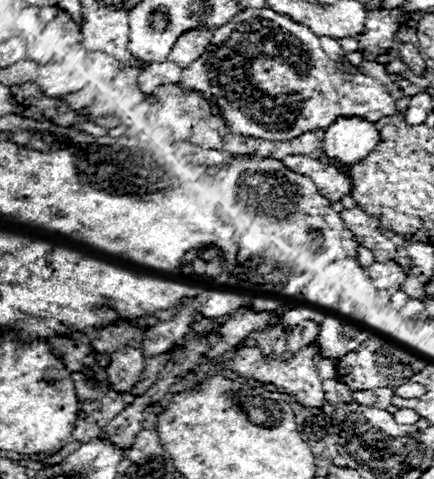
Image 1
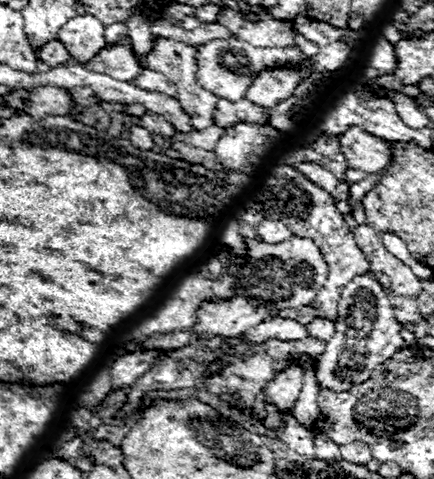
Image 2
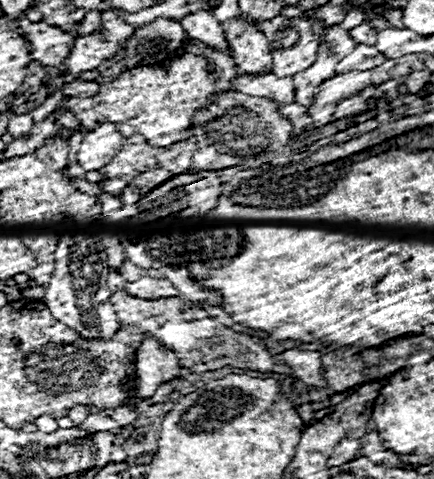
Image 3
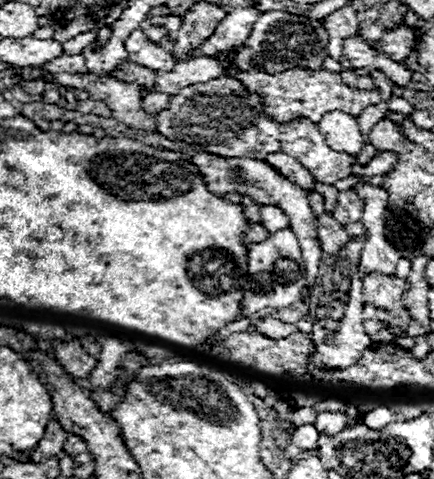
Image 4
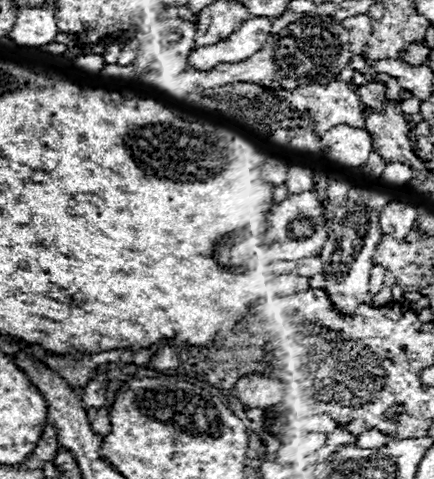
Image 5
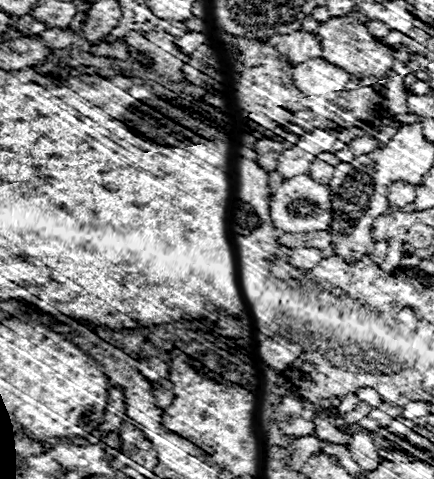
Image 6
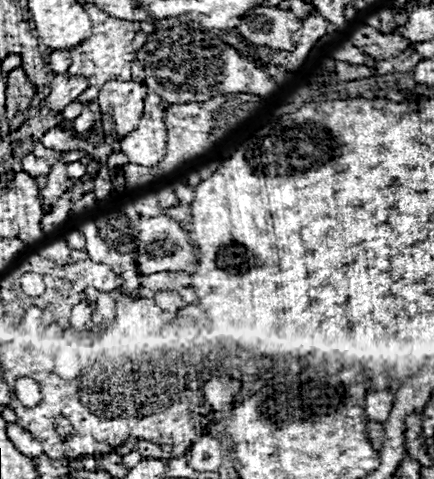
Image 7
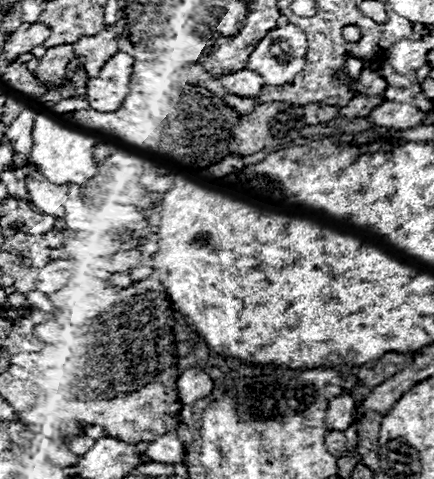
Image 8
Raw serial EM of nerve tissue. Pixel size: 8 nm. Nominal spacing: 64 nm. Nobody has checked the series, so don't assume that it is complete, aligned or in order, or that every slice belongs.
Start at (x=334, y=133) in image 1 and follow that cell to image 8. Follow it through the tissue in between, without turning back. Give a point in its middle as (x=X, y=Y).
(x=104, y=95)

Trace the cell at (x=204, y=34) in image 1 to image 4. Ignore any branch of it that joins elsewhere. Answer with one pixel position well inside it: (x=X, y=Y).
(x=200, y=22)

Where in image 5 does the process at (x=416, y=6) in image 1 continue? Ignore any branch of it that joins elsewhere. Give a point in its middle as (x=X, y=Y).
(x=418, y=52)

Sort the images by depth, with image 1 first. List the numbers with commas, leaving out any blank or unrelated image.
1, 2, 3, 4, 5, 6, 7, 8

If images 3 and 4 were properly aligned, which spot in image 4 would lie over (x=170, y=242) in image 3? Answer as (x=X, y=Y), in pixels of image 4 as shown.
(x=249, y=279)

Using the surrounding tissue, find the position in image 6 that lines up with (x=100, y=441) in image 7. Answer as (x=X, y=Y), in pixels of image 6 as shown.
(x=399, y=396)

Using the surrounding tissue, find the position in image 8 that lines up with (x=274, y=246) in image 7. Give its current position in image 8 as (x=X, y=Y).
(x=244, y=231)

